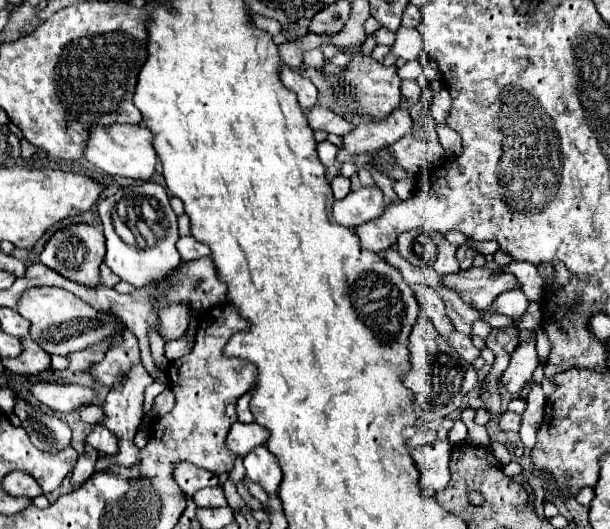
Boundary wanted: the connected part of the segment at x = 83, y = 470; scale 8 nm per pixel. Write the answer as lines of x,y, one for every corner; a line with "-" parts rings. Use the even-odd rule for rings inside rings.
86,445
86,453
78,457
76,467
74,467
74,471
72,471
72,477
70,477
70,481
72,481
74,487
80,487
80,485
94,473
94,463
96,463
96,459
98,459
98,451

